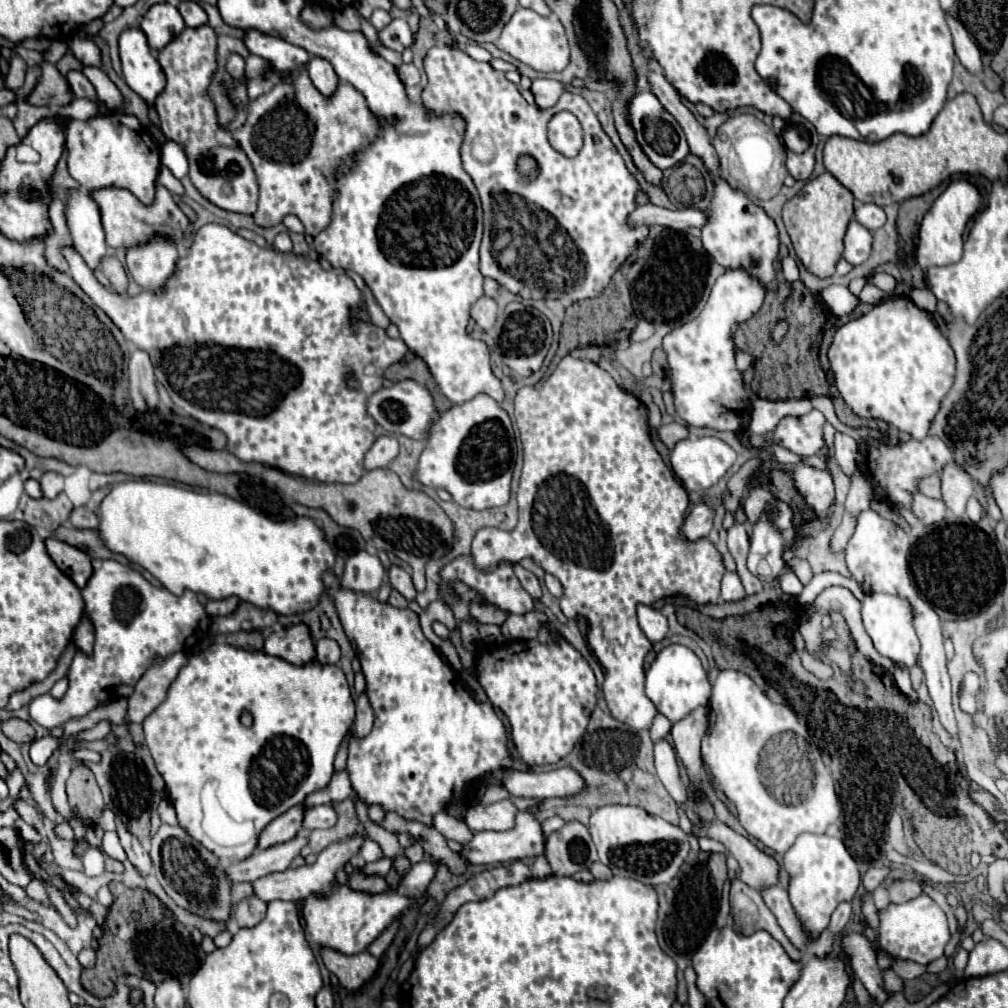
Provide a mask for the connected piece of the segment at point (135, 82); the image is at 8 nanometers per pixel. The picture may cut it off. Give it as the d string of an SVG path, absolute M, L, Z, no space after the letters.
M130 27L120 33L120 59L128 87L138 93L148 105L162 93L166 77L158 59L146 43L146 35L140 27Z

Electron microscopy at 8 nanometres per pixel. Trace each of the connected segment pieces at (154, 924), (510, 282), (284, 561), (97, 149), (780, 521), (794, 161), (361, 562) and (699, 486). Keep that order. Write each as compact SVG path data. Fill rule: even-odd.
M116 881L110 883L110 891L114 895L114 903L110 905L102 925L104 935L98 941L94 969L82 969L82 985L98 997L112 995L112 981L118 981L124 975L144 977L154 983L174 977L186 985L200 963L196 947L186 929L180 923L178 927L172 925L170 917L174 915L170 915L160 899L148 891L138 887L130 889Z
M434 45L424 57L424 69L428 75L428 85L422 91L422 103L426 109L434 113L460 113L468 127L466 139L462 145L462 161L464 169L472 177L484 209L484 237L480 245L480 273L498 281L510 293L520 295L522 299L570 299L582 301L590 297L598 297L618 267L638 249L638 243L648 237L648 225L628 225L628 215L638 207L636 195L640 191L640 183L624 165L622 155L612 145L606 131L600 127L598 117L590 109L590 105L574 93L562 93L558 103L548 109L540 109L536 105L526 103L520 95L516 83L510 83L502 71L496 71L490 63L478 63L470 55L460 49L450 49L442 45ZM558 111L572 111L584 129L584 147L572 159L560 155L552 149L546 137L546 125L550 117ZM478 135L490 135L494 141L494 159L488 163L480 163L472 157L472 141ZM528 153L538 165L540 173L534 181L524 181L516 169L516 159ZM510 199L518 199L518 207L510 207ZM564 231L570 237L570 243L564 235L562 247L556 247L554 237Z
M116 483L102 499L98 519L98 533L104 545L150 571L174 595L182 595L184 589L196 593L202 591L210 599L236 595L252 605L290 615L296 611L306 611L318 603L318 597L326 593L322 571L332 569L334 565L334 553L326 543L322 529L312 519L300 517L296 521L272 521L226 495L186 491L170 483Z
M98 115L88 121L70 119L66 123L66 149L70 175L86 191L106 187L128 189L144 205L154 201L156 177L160 171L160 145L146 127L132 115Z
M776 501L776 505L778 505L778 511L776 511L776 515L774 515L776 527L778 527L780 531L790 529L790 527L792 527L792 509L790 509L786 503L782 503L782 501Z
M811 144L808 151L804 151L802 155L796 155L796 153L792 153L792 151L788 150L786 157L788 173L790 173L794 179L806 181L806 179L812 175L815 166L815 152L815 144Z
M360 551L346 561L342 585L358 593L376 593L384 581L384 567L378 557Z
M718 437L682 439L680 443L676 443L676 447L670 453L672 471L688 493L702 493L710 489L714 483L718 483L720 477L724 477L724 473L734 465L734 461L736 461L736 453L732 451L732 447L720 441Z

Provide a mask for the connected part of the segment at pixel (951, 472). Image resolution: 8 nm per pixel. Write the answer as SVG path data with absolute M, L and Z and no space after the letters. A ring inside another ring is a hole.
M946 465L942 471L942 503L950 513L962 515L966 501L974 495L974 483L970 475L956 465Z

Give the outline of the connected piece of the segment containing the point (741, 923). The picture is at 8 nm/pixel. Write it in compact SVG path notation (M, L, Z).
M734 879L732 887L730 887L730 905L732 905L734 923L736 923L734 927L740 933L748 935L748 933L754 933L758 929L764 929L784 945L784 949L788 951L788 955L792 959L802 959L802 953L782 933L780 925L776 923L776 917L766 907L760 891L748 887L740 879Z

